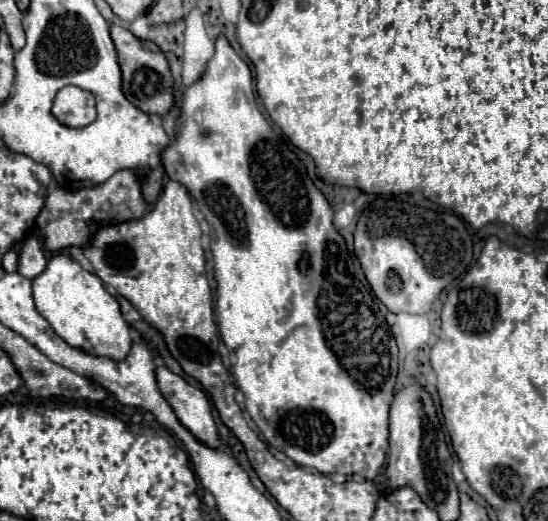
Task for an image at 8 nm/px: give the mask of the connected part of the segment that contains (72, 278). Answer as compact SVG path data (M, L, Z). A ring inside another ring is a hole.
M67 253L53 255L47 261L45 271L31 281L31 289L37 311L67 343L73 343L73 347L81 347L93 355L125 359L131 349L131 335L129 325L119 311L119 303L105 291L101 279L85 271L73 257Z

